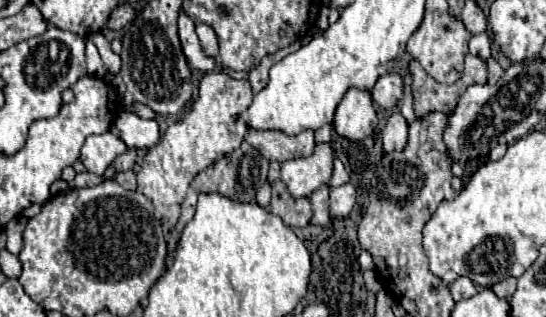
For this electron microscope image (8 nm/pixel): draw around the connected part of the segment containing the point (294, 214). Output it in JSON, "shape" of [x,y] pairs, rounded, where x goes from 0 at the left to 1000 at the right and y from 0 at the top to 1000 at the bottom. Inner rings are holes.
{"shape":[[[513,568],[502,574],[502,587],[498,587],[495,669],[509,675],[524,700],[524,713],[535,713],[535,719],[557,719],[568,707],[568,688],[571,688],[568,631],[535,625]]]}

